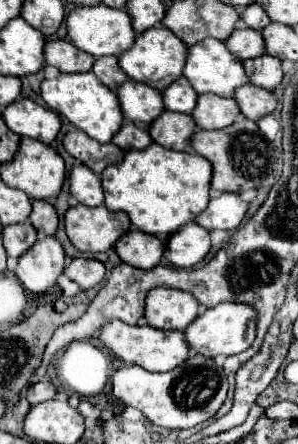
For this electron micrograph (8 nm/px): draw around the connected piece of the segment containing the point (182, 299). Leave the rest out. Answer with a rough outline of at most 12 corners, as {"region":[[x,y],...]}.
{"region":[[153,288],[145,300],[149,326],[185,330],[199,314],[193,294]]}

